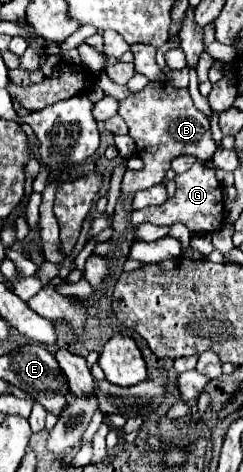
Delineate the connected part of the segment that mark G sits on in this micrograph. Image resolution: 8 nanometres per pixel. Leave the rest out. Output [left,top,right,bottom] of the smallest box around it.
[131,162,223,232]

